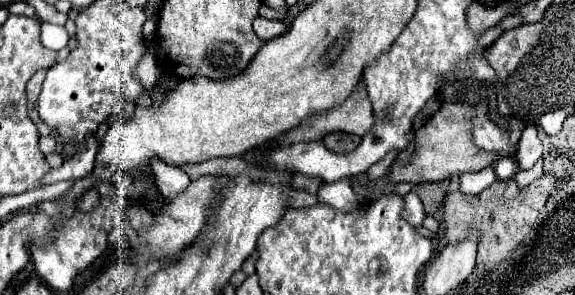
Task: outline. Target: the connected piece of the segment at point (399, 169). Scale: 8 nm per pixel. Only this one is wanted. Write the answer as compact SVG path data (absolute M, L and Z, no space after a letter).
M442 103L442 107L434 113L434 117L416 131L414 141L416 149L406 161L394 161L388 179L390 183L438 183L444 179L450 179L454 175L480 171L494 163L496 157L492 153L484 153L482 149L476 149L472 145L472 135L468 133L466 115L472 113L472 107L468 103Z

